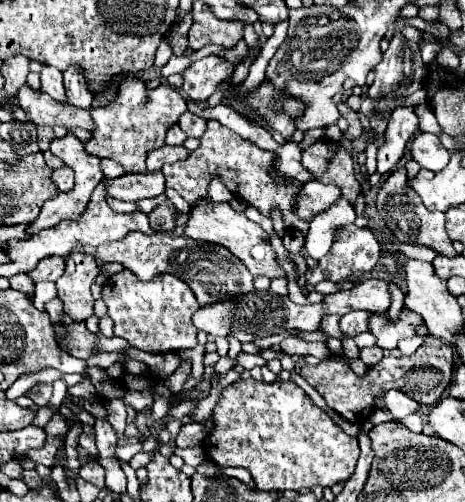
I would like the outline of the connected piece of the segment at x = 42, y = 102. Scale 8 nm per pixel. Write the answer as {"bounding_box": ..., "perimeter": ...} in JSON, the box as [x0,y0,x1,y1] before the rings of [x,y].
{"bounding_box":[17,87,95,131],"perimeter":[[[23,87],[17,95],[17,101],[19,101],[21,109],[29,115],[29,119],[37,125],[47,125],[47,127],[61,125],[67,131],[71,131],[71,129],[85,129],[85,131],[95,129],[95,123],[91,121],[89,111],[77,109],[73,105],[57,103],[47,93],[35,93],[33,89]]]}

